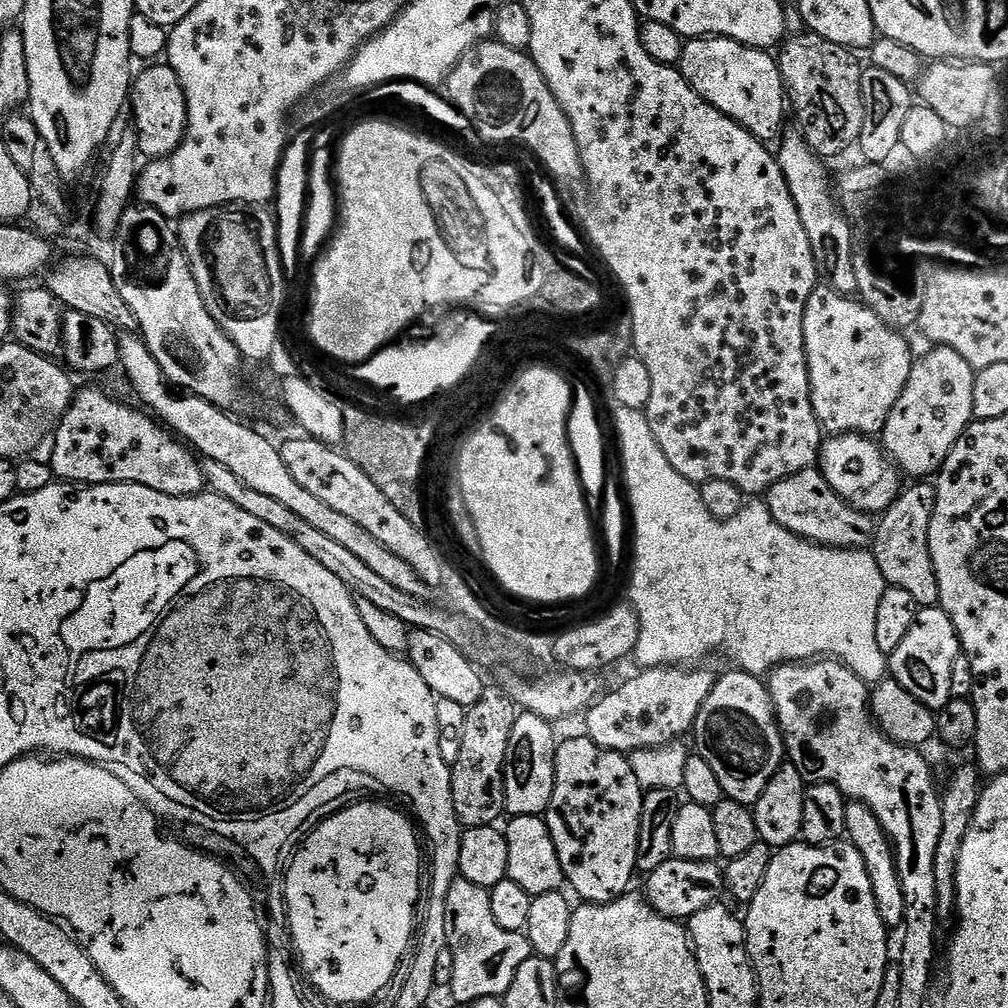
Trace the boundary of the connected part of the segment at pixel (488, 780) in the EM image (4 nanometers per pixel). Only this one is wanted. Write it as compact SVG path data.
M485 687L482 698L466 711L466 730L462 734L462 750L458 762L451 765L454 810L465 829L486 828L505 815L504 763L508 761L510 730L518 715L518 706L510 698L507 687Z

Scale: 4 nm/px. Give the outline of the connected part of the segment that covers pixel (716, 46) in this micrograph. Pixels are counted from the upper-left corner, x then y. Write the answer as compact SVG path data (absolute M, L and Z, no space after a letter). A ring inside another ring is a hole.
M721 36L692 38L685 43L678 71L686 78L686 82L710 106L714 106L722 114L726 114L736 124L741 124L747 132L759 140L772 142L776 135L781 135L780 127L786 116L786 89L784 79L780 76L780 65L771 51L763 48L751 48Z

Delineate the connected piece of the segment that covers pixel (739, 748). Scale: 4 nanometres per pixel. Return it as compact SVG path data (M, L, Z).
M731 670L716 681L710 698L696 719L695 751L714 770L725 797L740 804L755 805L766 790L770 778L785 763L784 735L776 720L776 711L768 693L768 685L759 676L743 670Z

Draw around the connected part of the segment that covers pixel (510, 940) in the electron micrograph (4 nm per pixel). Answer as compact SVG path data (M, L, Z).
M458 878L446 894L446 947L454 958L454 974L450 993L460 1006L475 1000L503 998L514 982L522 962L534 954L524 932L502 930L490 910L489 889L474 886L474 882Z

